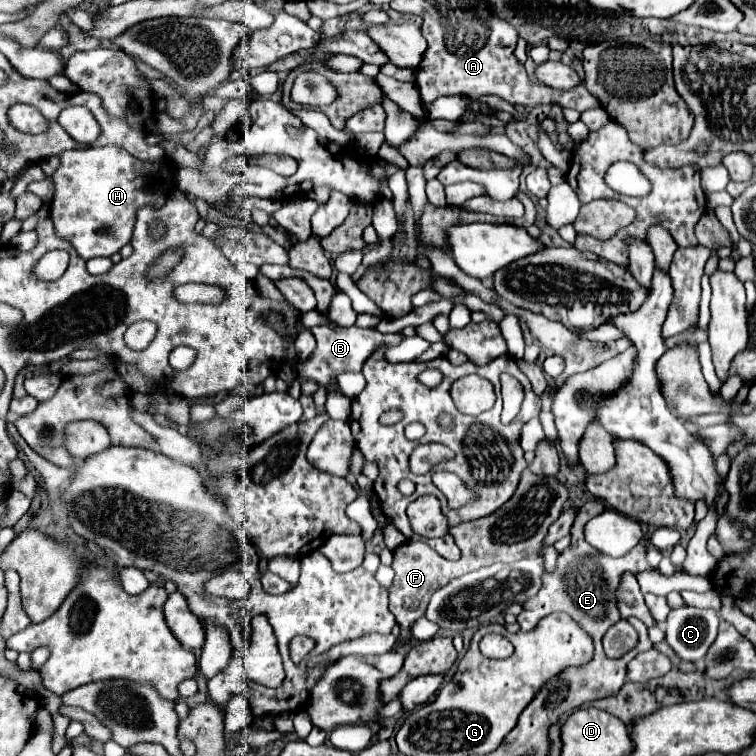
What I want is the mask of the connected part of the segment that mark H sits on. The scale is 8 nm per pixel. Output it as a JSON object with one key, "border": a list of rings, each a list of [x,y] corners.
{"border":[[[115,146],[67,150],[61,154],[61,166],[57,170],[57,206],[49,206],[49,214],[55,222],[57,236],[67,240],[81,258],[89,260],[95,256],[111,256],[129,244],[137,210],[145,204],[163,206],[169,190],[175,190],[175,168],[167,158],[159,162],[143,162],[127,154],[123,148]]]}

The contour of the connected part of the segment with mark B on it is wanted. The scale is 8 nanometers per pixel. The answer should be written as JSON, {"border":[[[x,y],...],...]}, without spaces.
{"border":[[[314,326],[311,331],[316,339],[315,350],[313,354],[305,360],[297,364],[297,372],[303,378],[311,378],[315,382],[319,382],[321,386],[325,386],[327,392],[339,392],[337,386],[337,376],[351,370],[351,372],[359,372],[363,362],[373,354],[373,350],[381,344],[387,346],[395,346],[403,340],[403,334],[381,334],[377,330],[361,330],[361,328],[337,328],[337,326]]]}

